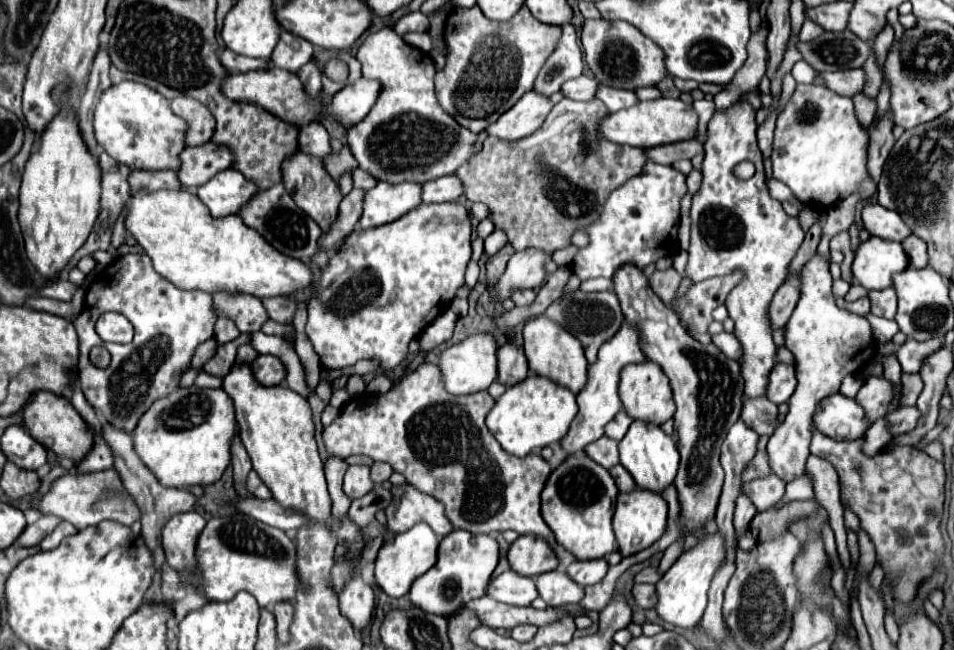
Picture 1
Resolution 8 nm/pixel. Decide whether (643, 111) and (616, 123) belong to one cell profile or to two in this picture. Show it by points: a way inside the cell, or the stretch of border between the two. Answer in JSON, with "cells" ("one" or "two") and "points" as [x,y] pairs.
{"cells":"one","points":[[631,121]]}

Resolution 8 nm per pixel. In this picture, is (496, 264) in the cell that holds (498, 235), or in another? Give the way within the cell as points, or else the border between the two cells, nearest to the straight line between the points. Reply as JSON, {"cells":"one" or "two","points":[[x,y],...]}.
{"cells":"two","points":[[489,256],[493,256],[495,255],[495,253],[498,253],[509,242]]}

